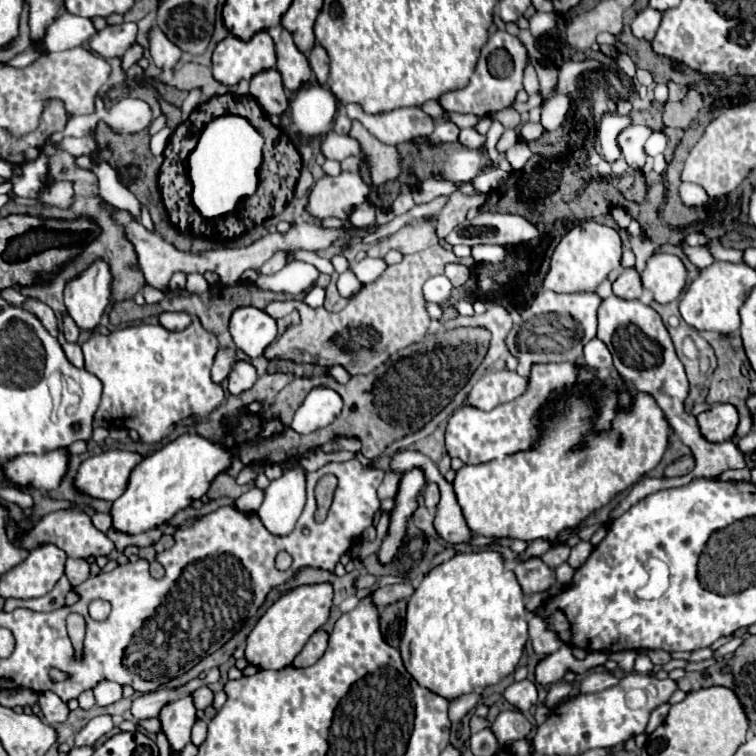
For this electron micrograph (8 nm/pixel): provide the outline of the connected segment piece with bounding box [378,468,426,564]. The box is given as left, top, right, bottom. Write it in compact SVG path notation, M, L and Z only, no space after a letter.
M412 468L402 474L398 492L394 496L394 508L390 512L390 526L388 532L378 548L378 562L390 564L402 546L402 540L406 536L406 526L414 510L418 508L418 498L426 486L424 472L420 468Z

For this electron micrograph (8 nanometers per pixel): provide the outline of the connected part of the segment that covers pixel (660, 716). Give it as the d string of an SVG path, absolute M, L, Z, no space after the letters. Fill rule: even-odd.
M662 704L662 706L658 706L658 708L652 712L650 722L648 722L648 726L646 726L646 734L652 734L652 732L654 732L662 722L664 722L668 710L670 710L670 704Z

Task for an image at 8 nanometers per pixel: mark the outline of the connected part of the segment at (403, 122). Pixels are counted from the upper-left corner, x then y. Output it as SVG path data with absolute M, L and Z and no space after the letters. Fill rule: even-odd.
M346 104L346 112L354 120L360 120L372 136L390 146L398 146L416 136L430 136L434 130L434 120L422 108L398 108L372 116L362 112L358 104Z

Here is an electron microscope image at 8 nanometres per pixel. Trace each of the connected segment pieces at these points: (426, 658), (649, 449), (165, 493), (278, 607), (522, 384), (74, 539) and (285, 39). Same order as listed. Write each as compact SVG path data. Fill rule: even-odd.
M494 550L456 554L452 560L430 570L408 600L406 630L400 642L400 654L412 678L430 692L454 700L462 694L476 692L490 684L498 684L512 674L528 640L526 608L522 588L512 572L504 570L502 556Z
M612 372L606 380L598 378L600 384L610 384L620 390L620 404L622 414L616 416L612 422L610 432L594 434L592 430L592 416L594 416L594 402L592 400L578 400L572 396L570 400L564 400L564 404L558 404L558 408L550 410L546 414L546 430L540 436L538 444L530 452L518 452L514 456L504 456L500 460L492 460L478 466L462 466L452 482L456 502L462 508L464 520L472 534L476 536L488 536L488 538L516 538L524 542L532 540L556 540L560 532L566 528L576 528L582 520L586 520L594 510L606 506L618 492L638 482L640 476L650 472L662 458L666 444L668 444L668 432L666 420L662 420L662 412L658 412L658 404L650 400L644 392L636 396L634 406L630 406L630 396L622 390L622 378L618 372ZM584 442L584 450L572 450L574 444Z
M226 430L220 442L208 440L200 434L182 434L152 456L146 456L132 470L126 492L112 504L114 528L126 534L142 534L164 524L178 510L188 508L208 492L212 480L232 466L238 448L238 436L232 430Z
M330 584L298 586L290 594L284 594L268 612L258 620L254 630L248 634L246 660L248 664L258 666L260 670L282 670L292 664L296 654L304 648L308 638L322 628L328 620L332 606L332 588Z
M510 370L488 372L470 390L468 404L474 404L476 408L488 412L498 404L518 398L524 390L526 390L526 378L522 378L518 372L510 372Z
M74 508L46 514L34 528L22 532L18 538L18 546L26 550L34 550L42 544L54 544L60 550L64 550L70 558L90 558L90 556L98 558L98 556L108 556L114 550L114 542L104 532L98 532L98 528L94 528L90 514Z
M282 30L276 40L276 56L278 56L276 70L280 72L282 82L290 92L298 90L302 84L310 80L312 70L308 58L296 48L288 30Z

